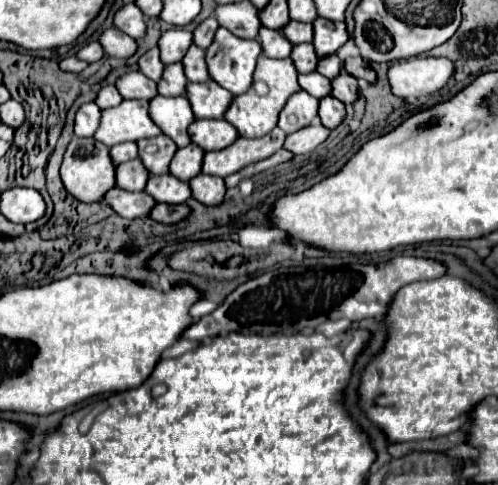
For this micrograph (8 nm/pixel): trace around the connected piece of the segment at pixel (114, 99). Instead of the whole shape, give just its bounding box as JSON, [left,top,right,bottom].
[95,85,123,109]

